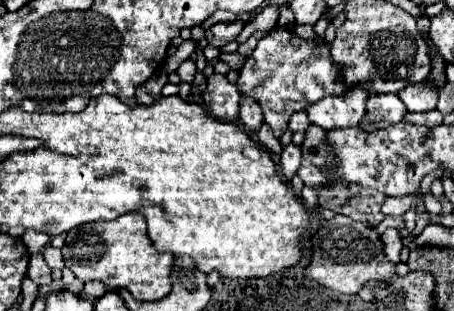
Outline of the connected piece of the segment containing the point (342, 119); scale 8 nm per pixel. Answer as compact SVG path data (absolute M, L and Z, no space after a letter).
M361 86L355 88L355 92L347 92L347 96L325 96L319 104L307 108L307 116L313 124L325 130L357 126L365 114L367 96L369 94Z

